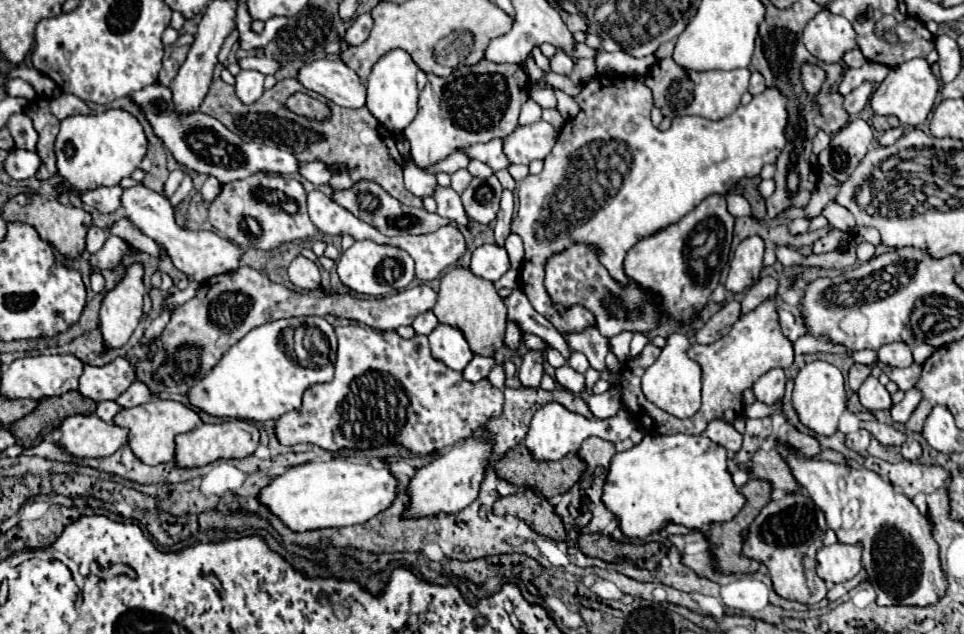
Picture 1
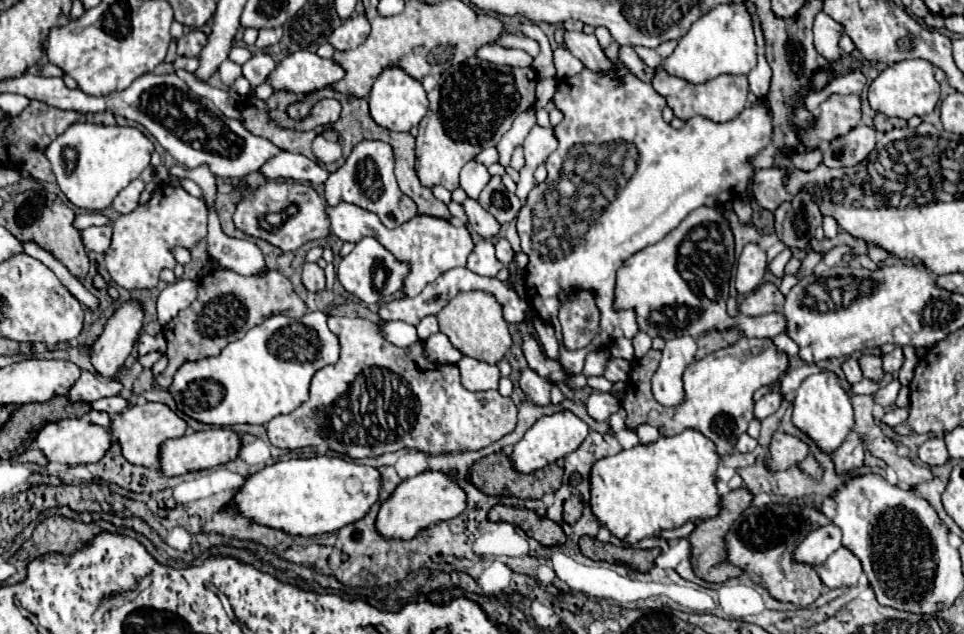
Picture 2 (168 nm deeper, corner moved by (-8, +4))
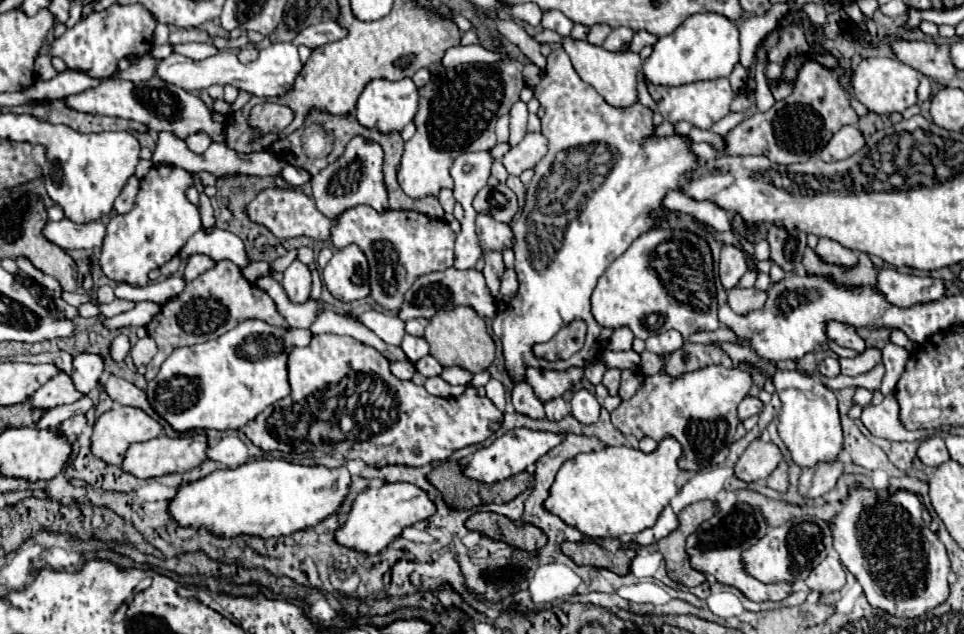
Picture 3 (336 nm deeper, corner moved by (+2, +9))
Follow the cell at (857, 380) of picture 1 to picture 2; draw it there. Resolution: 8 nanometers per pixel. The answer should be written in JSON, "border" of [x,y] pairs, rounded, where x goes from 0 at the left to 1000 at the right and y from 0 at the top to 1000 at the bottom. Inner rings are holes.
{"border":[[[879,566],[879,569],[872,576],[872,582],[874,582],[874,591],[877,591],[877,598],[879,598],[881,604],[891,604],[891,601],[895,598],[893,579],[891,579],[891,573],[889,573],[887,566]]]}

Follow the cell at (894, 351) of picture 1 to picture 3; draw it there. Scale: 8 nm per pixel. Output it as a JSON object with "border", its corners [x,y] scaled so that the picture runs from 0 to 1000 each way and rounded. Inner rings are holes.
{"border":[[[906,546],[887,565],[870,565],[870,571],[872,571],[872,590],[891,593],[914,574],[914,549]]]}

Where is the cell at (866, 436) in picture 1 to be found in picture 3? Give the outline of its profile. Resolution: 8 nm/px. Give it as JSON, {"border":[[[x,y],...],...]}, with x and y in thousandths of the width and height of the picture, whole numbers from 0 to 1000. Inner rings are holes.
{"border":[[[870,722],[856,732],[848,732],[845,738],[839,738],[837,744],[833,741],[829,757],[829,776],[837,785],[848,785],[860,776],[872,748],[874,748],[874,729]]]}

